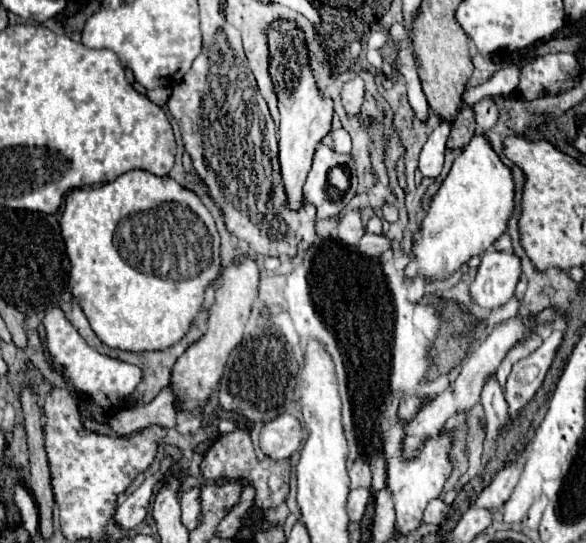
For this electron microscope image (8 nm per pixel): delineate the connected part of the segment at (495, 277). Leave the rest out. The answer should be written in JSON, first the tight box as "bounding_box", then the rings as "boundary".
{"bounding_box":[470,248,520,310],"boundary":[[[494,248],[482,254],[478,274],[470,286],[470,298],[474,304],[496,310],[504,306],[512,296],[520,276],[520,258],[512,252],[498,252]]]}

